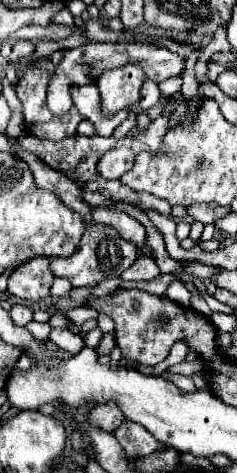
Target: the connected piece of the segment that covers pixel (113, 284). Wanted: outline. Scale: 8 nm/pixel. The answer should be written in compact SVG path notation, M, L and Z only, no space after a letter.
M108 278L103 282L97 284L95 288L91 288L91 296L95 296L95 298L101 298L101 296L105 296L111 292L113 292L118 285L121 283L121 278Z

